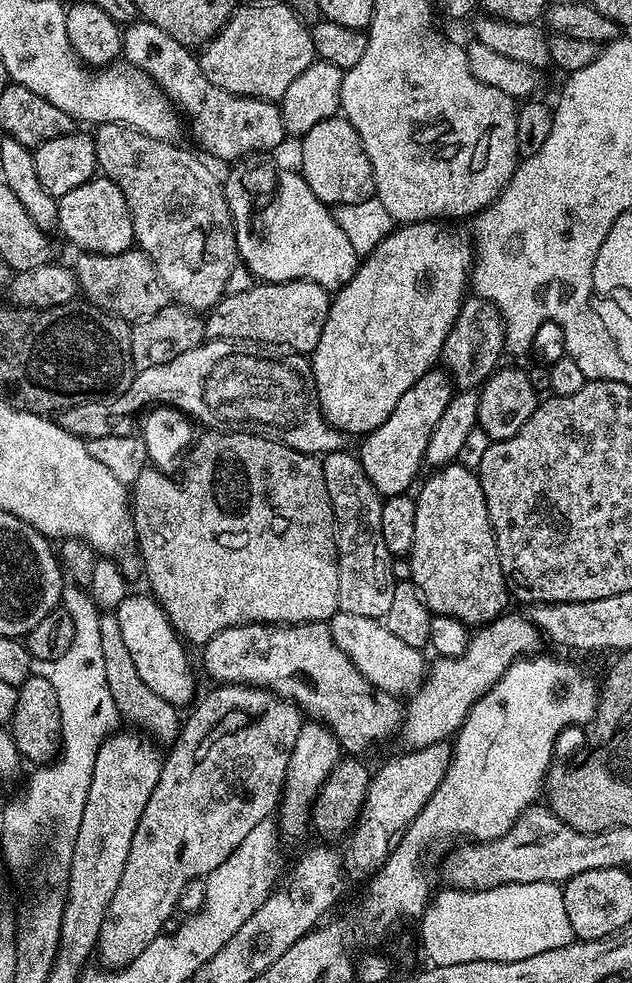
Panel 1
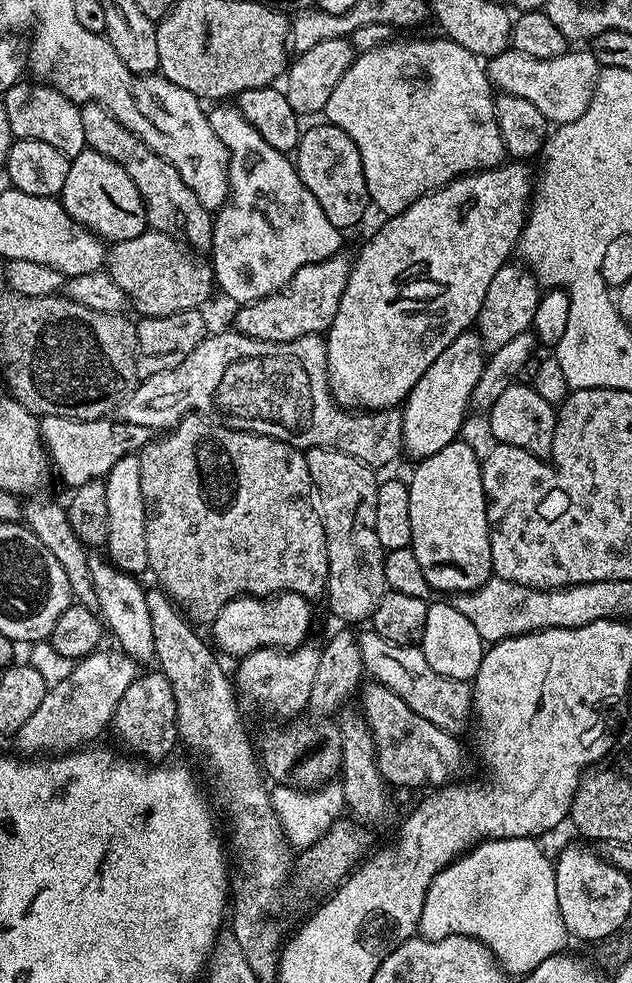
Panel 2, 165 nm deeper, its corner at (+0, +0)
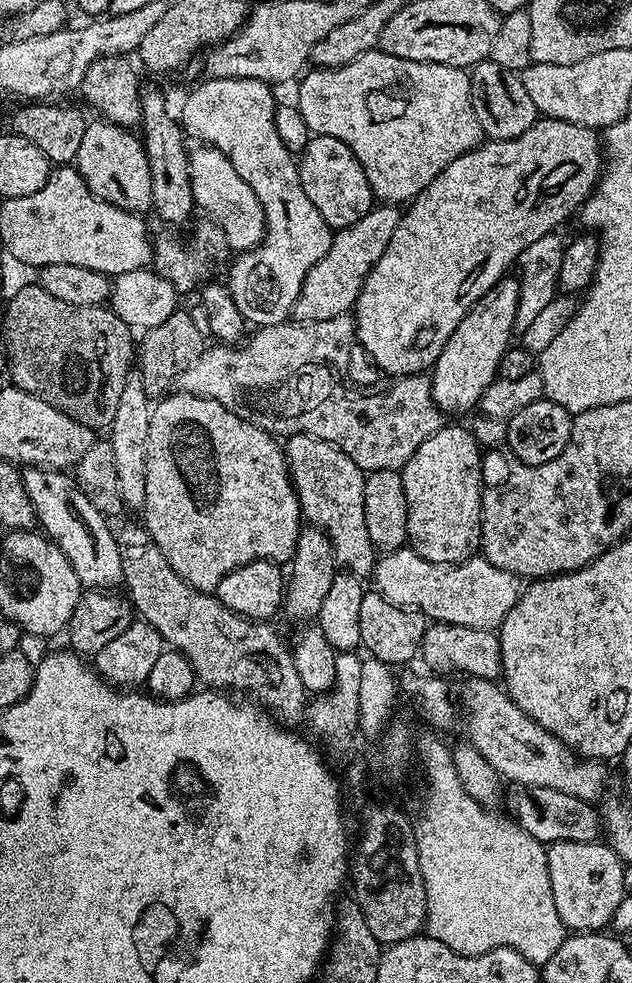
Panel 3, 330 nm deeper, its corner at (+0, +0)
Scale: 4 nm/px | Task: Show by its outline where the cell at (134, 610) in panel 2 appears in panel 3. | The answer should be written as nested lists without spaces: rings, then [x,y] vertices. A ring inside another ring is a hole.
[[[55,468],[23,469],[26,494],[30,494],[30,502],[36,511],[36,518],[43,535],[66,554],[70,566],[78,574],[81,587],[88,590],[110,590],[123,581],[122,554],[117,533],[112,532],[109,521],[94,506],[90,506],[90,498],[82,494],[76,485],[75,475]]]

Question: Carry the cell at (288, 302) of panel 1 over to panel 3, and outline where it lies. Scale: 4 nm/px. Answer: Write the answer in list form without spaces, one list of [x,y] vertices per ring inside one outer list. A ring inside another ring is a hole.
[[[373,206],[366,215],[358,218],[358,222],[354,222],[354,226],[339,229],[332,237],[330,250],[326,250],[326,258],[314,262],[310,274],[306,274],[306,282],[302,282],[294,309],[295,319],[318,322],[351,313],[370,270],[378,258],[382,258],[386,246],[390,246],[390,238],[394,238],[401,215],[401,209],[396,206]]]

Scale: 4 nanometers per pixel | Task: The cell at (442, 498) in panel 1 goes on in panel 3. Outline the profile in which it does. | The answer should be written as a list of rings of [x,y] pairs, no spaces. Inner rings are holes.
[[[445,426],[426,438],[402,469],[408,507],[408,544],[430,562],[460,564],[481,551],[482,447],[464,428]]]

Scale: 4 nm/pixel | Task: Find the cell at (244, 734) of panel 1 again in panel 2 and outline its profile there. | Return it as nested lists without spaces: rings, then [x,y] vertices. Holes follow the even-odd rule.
[[[305,642],[291,650],[280,646],[265,646],[250,654],[239,657],[234,672],[234,684],[260,708],[265,708],[272,716],[296,718],[307,709],[310,702],[310,690],[314,686],[314,677],[318,671],[320,648]]]

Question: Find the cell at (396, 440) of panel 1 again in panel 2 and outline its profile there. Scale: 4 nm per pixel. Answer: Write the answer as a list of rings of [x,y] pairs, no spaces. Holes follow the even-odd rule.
[[[475,330],[458,334],[458,338],[434,358],[430,370],[418,378],[414,390],[404,399],[400,412],[403,451],[407,455],[409,452],[417,461],[425,460],[461,435],[460,427],[464,424],[464,415],[470,412],[474,386],[478,386],[478,378],[482,378],[485,359],[484,343]]]

